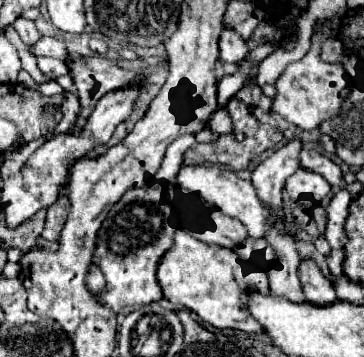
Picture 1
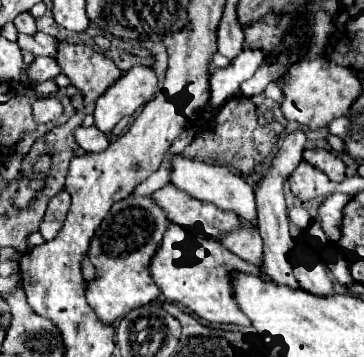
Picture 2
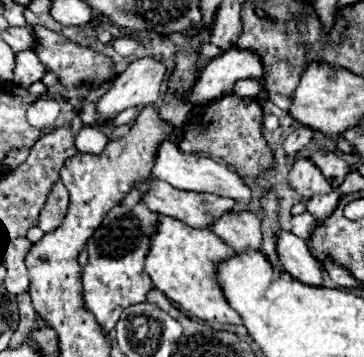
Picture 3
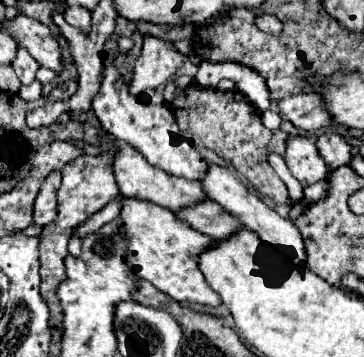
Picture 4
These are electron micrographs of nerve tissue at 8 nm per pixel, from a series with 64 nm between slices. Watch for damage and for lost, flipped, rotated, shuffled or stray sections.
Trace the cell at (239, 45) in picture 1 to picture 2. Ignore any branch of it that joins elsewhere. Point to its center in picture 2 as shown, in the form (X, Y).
(230, 32)

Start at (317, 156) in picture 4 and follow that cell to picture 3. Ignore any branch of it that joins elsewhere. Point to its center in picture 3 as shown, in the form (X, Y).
(304, 177)

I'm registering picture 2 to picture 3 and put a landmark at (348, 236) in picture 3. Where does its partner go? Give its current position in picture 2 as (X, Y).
(355, 236)

